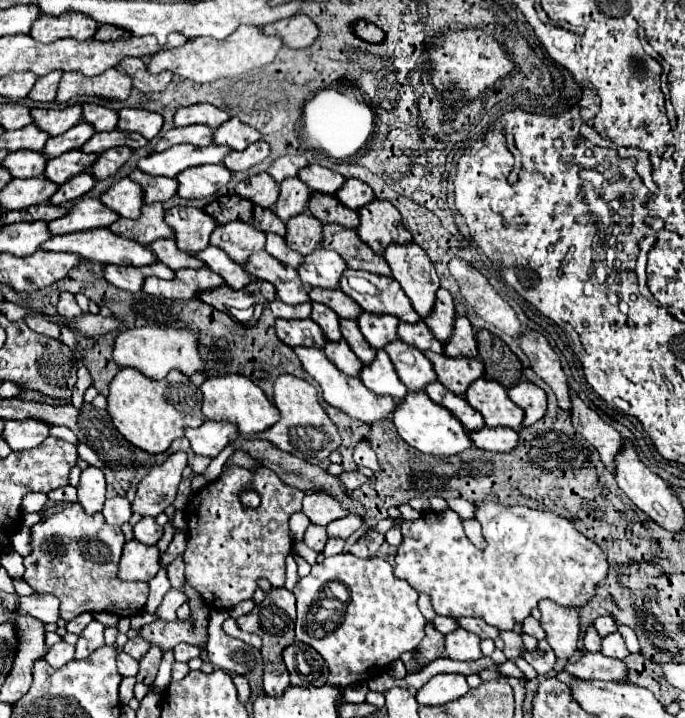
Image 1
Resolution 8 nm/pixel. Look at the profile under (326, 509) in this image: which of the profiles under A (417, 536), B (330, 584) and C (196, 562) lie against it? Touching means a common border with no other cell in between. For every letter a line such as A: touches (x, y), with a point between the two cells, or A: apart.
A: apart
B: apart
C: touches (302, 501)

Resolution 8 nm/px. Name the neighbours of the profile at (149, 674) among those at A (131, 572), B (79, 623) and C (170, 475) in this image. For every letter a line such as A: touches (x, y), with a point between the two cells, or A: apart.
A: apart
B: apart
C: apart

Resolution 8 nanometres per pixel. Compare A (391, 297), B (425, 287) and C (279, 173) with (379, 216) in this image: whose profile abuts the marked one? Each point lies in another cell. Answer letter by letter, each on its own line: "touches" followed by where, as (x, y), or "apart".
A: apart
B: touches (397, 244)
C: apart

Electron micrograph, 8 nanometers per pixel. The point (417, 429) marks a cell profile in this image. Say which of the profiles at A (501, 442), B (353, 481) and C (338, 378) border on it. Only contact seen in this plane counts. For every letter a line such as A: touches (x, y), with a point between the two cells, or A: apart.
A: touches (470, 439)
B: apart
C: touches (394, 409)

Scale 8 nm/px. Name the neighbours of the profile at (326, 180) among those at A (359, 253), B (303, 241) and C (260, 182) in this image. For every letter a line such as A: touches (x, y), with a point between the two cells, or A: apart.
A: apart
B: apart
C: apart

